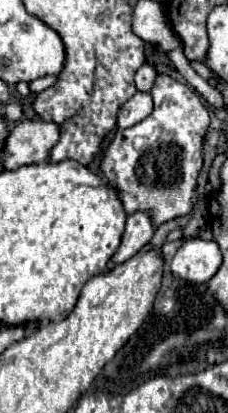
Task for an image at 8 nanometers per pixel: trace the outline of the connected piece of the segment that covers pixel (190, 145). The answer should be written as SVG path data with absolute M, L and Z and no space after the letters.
M165 73L157 75L151 89L151 97L155 105L153 113L131 129L117 129L111 145L103 155L101 171L107 177L109 185L117 191L117 197L123 203L127 215L143 211L151 217L151 223L159 227L161 223L193 213L197 203L207 201L207 197L201 195L197 189L197 175L203 167L203 139L209 127L209 113L201 103L201 97L189 85L177 83Z

